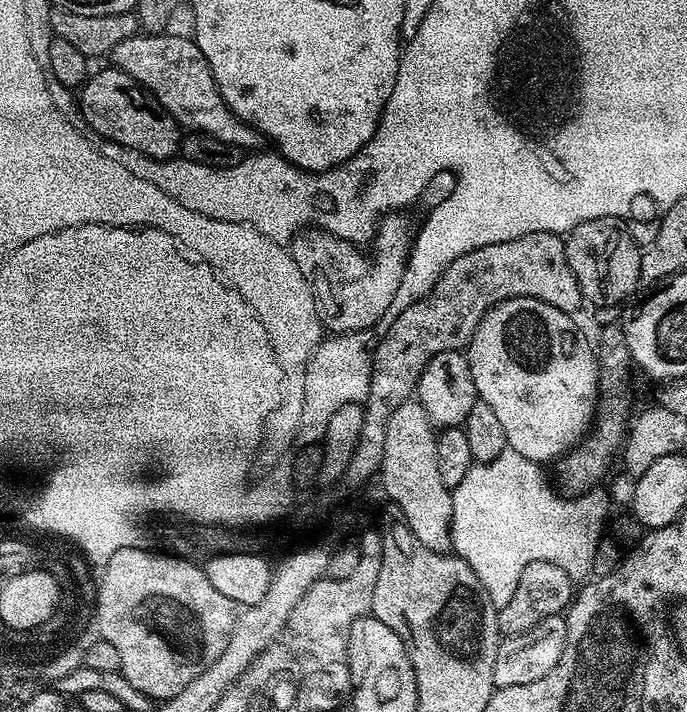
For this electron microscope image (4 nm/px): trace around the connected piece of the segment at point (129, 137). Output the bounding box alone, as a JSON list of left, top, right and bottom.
[78,66,182,160]

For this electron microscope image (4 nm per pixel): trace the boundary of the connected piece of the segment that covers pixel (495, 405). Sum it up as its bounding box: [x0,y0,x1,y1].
[466,296,602,466]

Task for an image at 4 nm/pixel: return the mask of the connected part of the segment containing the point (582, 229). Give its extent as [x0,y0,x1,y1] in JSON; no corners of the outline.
[564,216,642,309]

